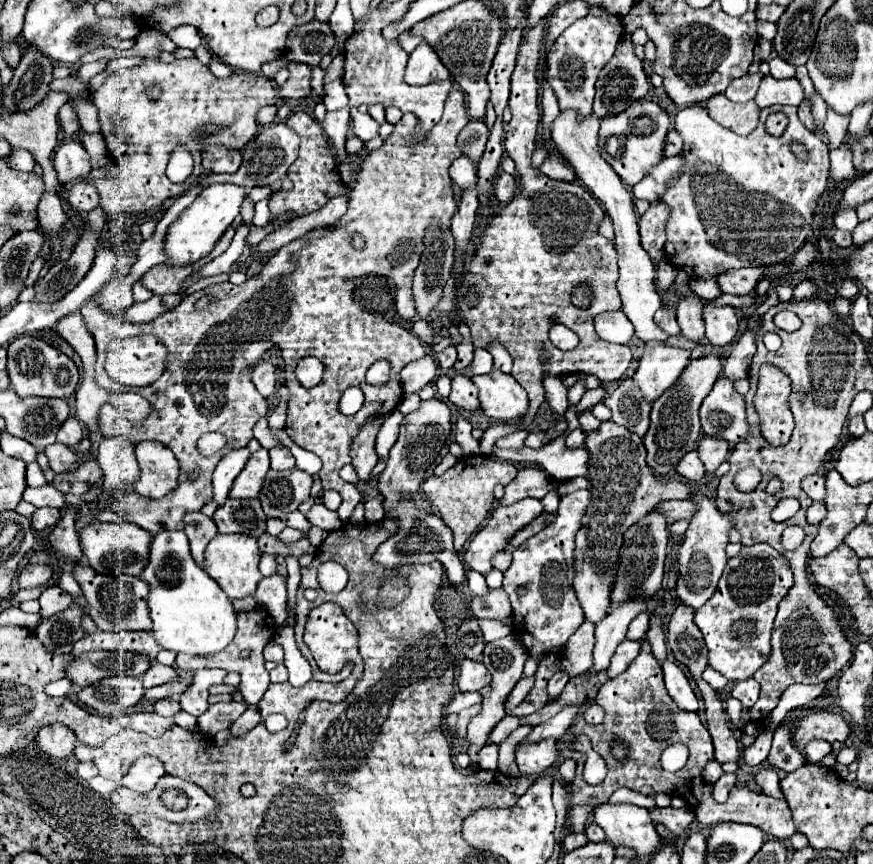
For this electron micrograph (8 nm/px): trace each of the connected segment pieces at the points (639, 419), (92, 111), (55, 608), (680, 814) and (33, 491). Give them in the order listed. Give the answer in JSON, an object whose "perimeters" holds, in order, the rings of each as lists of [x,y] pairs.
{"perimeters":[[[[626,378],[618,384],[618,388],[606,396],[604,404],[612,410],[612,420],[616,424],[624,424],[628,430],[644,436],[648,430],[648,414],[650,414],[650,404],[640,398],[640,390],[632,386],[632,380]]],[[[80,96],[74,98],[74,108],[78,112],[78,120],[84,132],[100,132],[100,120],[98,120],[98,108],[90,102],[84,102]]],[[[48,586],[40,594],[38,602],[40,602],[42,618],[48,618],[48,616],[66,610],[73,603],[73,598],[68,592],[64,592],[60,586]]],[[[688,806],[684,808],[650,808],[650,818],[656,822],[656,824],[664,824],[676,838],[680,836],[680,832],[694,820],[694,814]]],[[[46,484],[46,486],[40,486],[40,488],[26,488],[24,490],[24,500],[34,504],[36,508],[42,508],[42,506],[52,506],[52,508],[64,508],[66,500],[64,500],[64,492],[60,492],[54,484]]]]}

